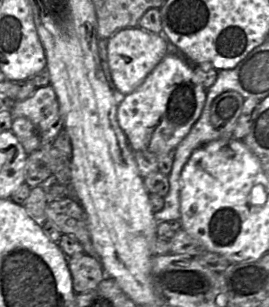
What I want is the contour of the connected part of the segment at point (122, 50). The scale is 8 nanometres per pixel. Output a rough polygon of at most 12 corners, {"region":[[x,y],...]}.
{"region":[[140,27],[114,33],[108,63],[118,91],[136,90],[168,54]]}

